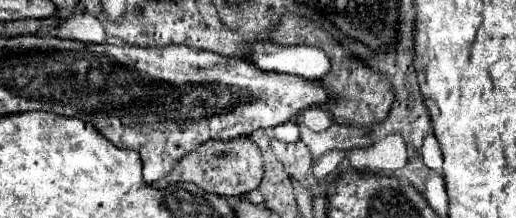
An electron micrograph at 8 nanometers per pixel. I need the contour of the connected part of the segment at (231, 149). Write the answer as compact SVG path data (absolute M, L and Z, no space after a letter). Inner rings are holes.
M246 138L236 140L208 140L200 144L196 150L182 156L172 172L166 176L166 180L172 182L194 182L198 188L204 188L206 192L220 194L220 196L246 196L254 188L258 188L262 180L262 156L260 150Z

